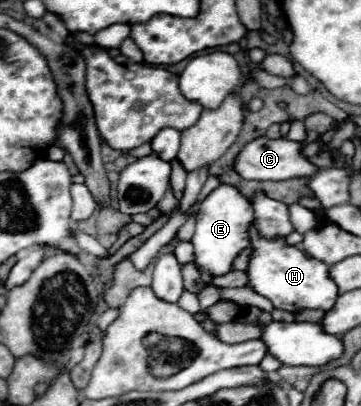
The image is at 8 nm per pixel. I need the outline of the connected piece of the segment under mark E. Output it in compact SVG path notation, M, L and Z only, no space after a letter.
M219 185L215 191L211 191L199 205L199 211L195 213L197 227L195 235L191 239L195 247L195 263L197 267L207 269L211 275L225 275L231 271L231 263L237 257L239 251L249 247L247 239L247 227L253 221L253 205L247 201L237 187L233 185Z

